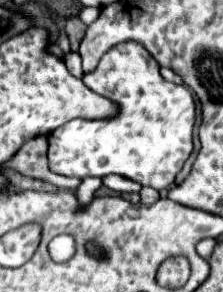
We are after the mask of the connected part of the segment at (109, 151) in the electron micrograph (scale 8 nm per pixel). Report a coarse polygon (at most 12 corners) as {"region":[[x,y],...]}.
{"region":[[136,42],[82,76],[116,102],[48,136],[50,170],[170,188],[192,90]]}

